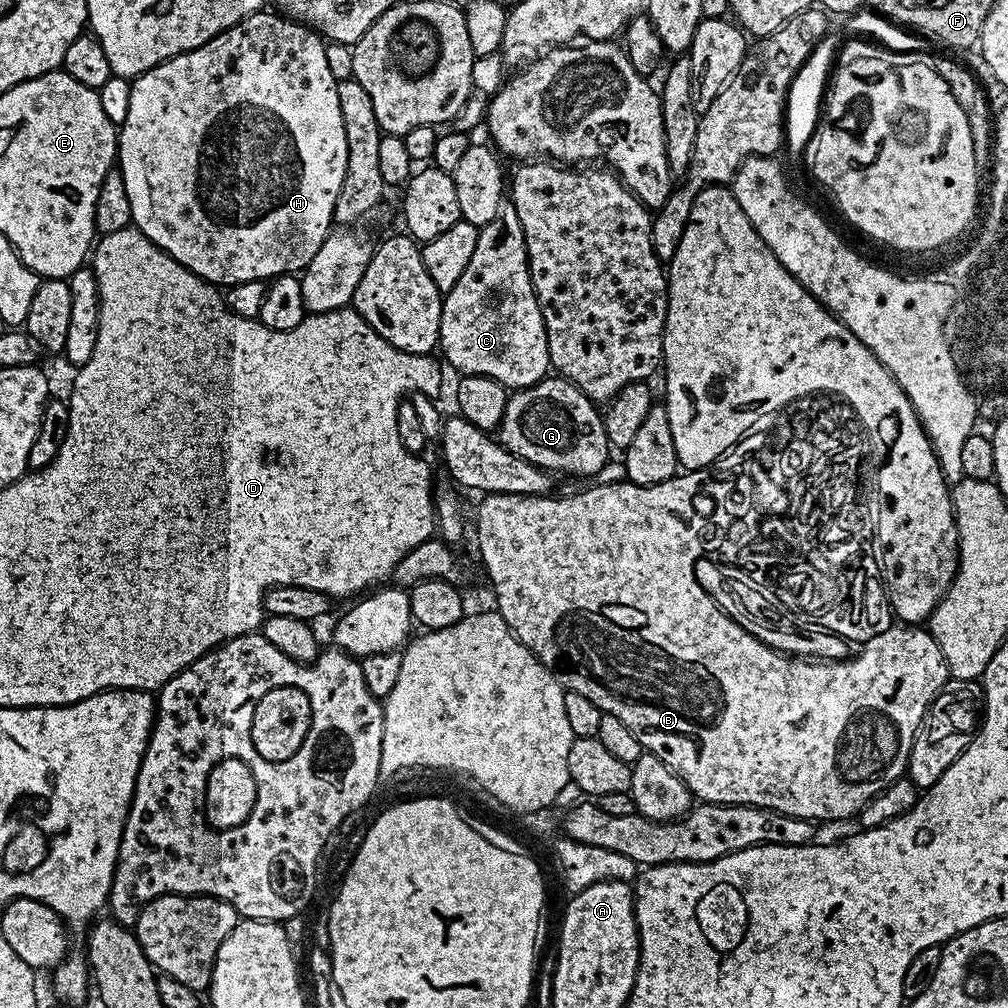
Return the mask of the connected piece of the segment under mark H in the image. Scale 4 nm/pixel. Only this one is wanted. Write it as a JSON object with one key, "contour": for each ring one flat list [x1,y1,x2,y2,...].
{"contour":[[261,10,253,16,247,16,241,24,226,29,218,34,218,38,206,42,206,46,139,77,132,84,130,118,124,123,118,140,118,156,124,165,126,186,130,186,132,220,158,242,165,244,194,271,201,272,206,279,221,286,269,278,275,272,288,272,299,264,307,265,321,247,320,239,326,236,328,216,342,190,342,182,346,182,348,127,342,114,340,83,338,78,334,78,334,66,330,66,332,48,329,41,299,19,289,18,276,10,268,11]]}

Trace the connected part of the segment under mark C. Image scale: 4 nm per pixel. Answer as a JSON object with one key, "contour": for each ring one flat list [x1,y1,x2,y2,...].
{"contour":[[507,214,502,217,496,224,491,224,488,228,483,229,477,235,474,242,474,250,470,254,470,262,466,266,466,270,462,274,462,278,458,278,458,282,454,282,454,286,447,289,444,297,444,309,442,310,442,330,440,331,439,355,442,357,442,364,449,372,452,371,456,378,471,378,474,380,489,380,503,388,509,394,523,394,525,392,533,392,538,386,549,383,552,371,552,351,548,345,548,319,544,313,542,306,542,298,538,290,538,282,536,281,536,267,534,266,534,258,530,254,530,246,526,238,526,230,522,226,519,215]]}

